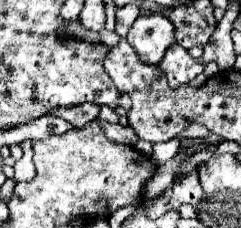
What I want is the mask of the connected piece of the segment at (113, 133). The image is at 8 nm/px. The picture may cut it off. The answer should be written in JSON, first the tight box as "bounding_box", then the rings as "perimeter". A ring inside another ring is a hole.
{"bounding_box":[95,120,137,146],"perimeter":[[[95,120],[95,122],[99,124],[99,128],[103,128],[103,132],[105,132],[105,136],[107,136],[109,140],[135,146],[137,136],[135,136],[135,132],[131,132],[131,128],[125,128],[125,126],[121,126],[121,124],[109,124],[109,122],[103,122],[103,120]]]}

